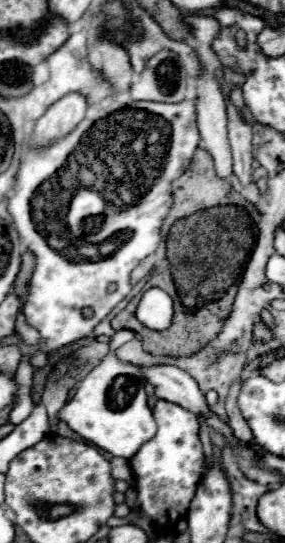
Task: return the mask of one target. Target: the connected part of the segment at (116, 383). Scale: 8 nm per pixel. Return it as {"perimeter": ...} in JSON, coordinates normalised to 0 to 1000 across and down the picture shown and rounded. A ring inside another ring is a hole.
{"perimeter":[[[396,646],[284,698],[263,731],[207,757],[207,772],[228,772],[284,808],[432,845],[460,845],[488,823],[551,797],[488,676],[411,661]]]}

